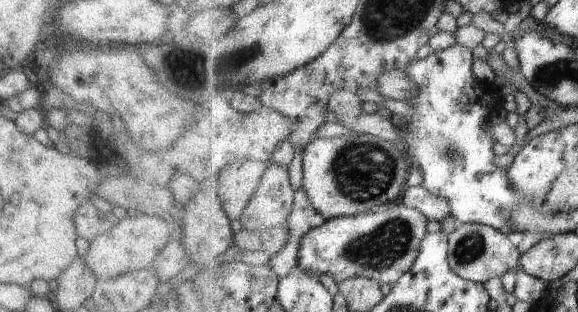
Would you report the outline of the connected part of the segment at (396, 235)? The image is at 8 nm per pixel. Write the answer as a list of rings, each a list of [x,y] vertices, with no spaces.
[[[402,201],[388,202],[374,211],[356,217],[331,218],[324,225],[311,229],[301,239],[298,265],[315,276],[331,275],[339,284],[353,277],[365,277],[381,284],[394,285],[412,269],[421,241],[428,233],[428,218],[421,211],[406,207]]]

